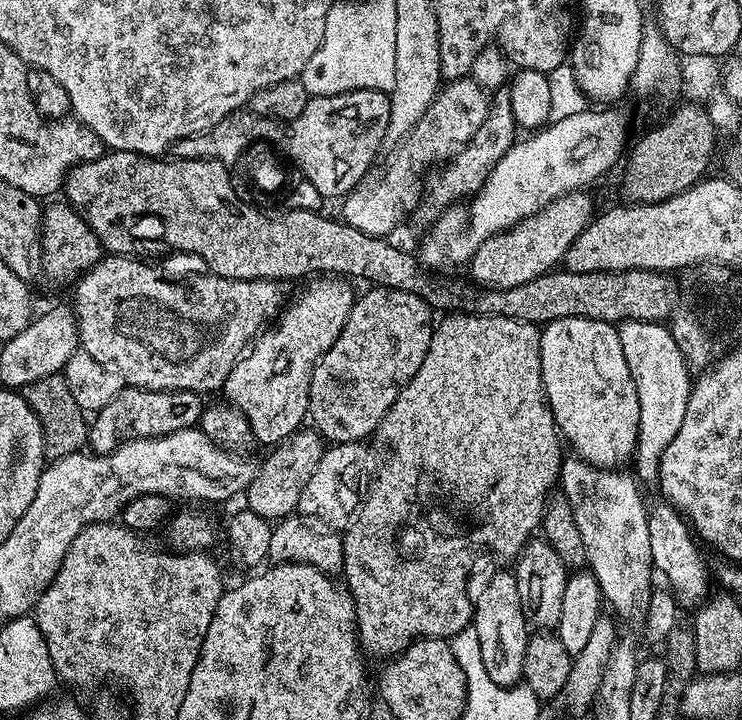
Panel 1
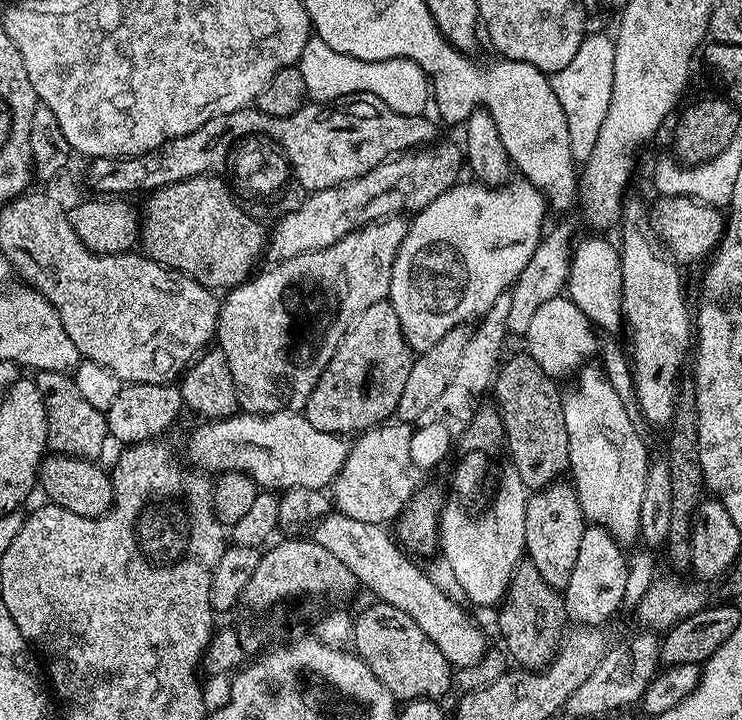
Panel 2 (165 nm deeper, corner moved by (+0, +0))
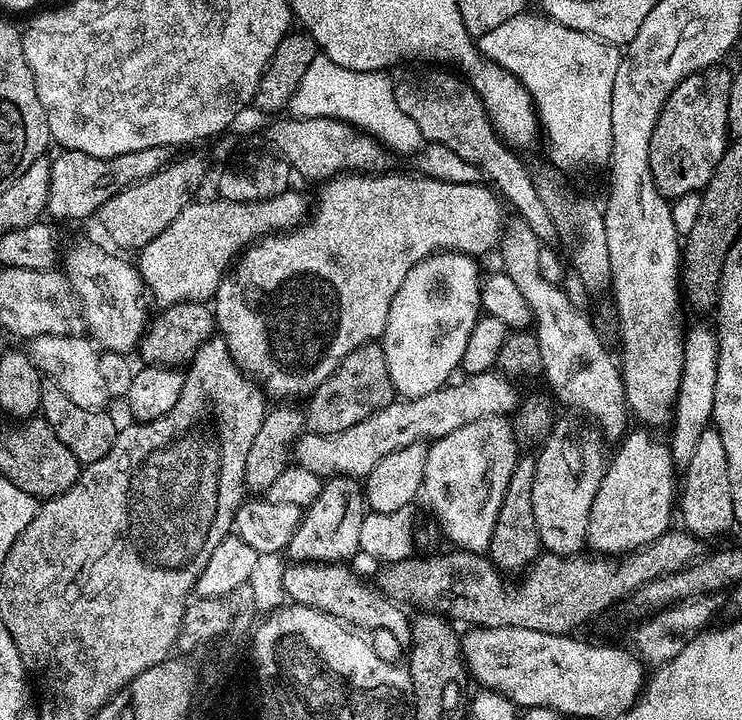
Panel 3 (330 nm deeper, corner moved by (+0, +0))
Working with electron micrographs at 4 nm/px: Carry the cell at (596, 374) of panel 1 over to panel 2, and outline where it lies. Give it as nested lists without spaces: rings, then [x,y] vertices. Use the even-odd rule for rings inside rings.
[[[561,294],[541,305],[533,315],[530,329],[524,335],[525,349],[527,355],[534,358],[538,366],[542,366],[544,373],[553,378],[561,378],[568,373],[571,375],[587,361],[584,359],[597,353],[598,341],[595,335],[595,327],[586,316],[574,306],[571,299]]]

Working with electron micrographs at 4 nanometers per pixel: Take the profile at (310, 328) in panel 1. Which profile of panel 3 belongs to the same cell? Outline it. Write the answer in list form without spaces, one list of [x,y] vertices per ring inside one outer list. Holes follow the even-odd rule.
[[[341,174],[339,176],[332,177],[331,180],[323,181],[319,185],[320,188],[320,201],[315,201],[314,207],[311,209],[310,215],[297,227],[295,230],[289,230],[283,234],[269,234],[267,236],[261,236],[255,244],[251,245],[239,257],[238,263],[225,275],[224,279],[220,281],[218,290],[214,297],[214,324],[218,329],[219,335],[223,336],[226,346],[230,350],[230,354],[234,358],[234,362],[240,367],[241,372],[245,377],[251,378],[255,383],[259,384],[265,397],[275,399],[280,402],[288,402],[293,398],[292,396],[304,396],[303,398],[311,397],[312,393],[316,391],[317,386],[322,382],[326,382],[326,378],[330,378],[336,373],[336,368],[344,361],[347,356],[353,352],[354,349],[362,347],[363,344],[371,344],[379,341],[384,335],[384,327],[386,326],[386,318],[390,314],[390,302],[394,302],[394,294],[398,294],[398,286],[402,286],[402,278],[406,278],[406,274],[410,274],[410,270],[418,262],[422,262],[425,258],[432,255],[434,252],[441,250],[446,252],[461,252],[464,256],[470,256],[473,258],[480,258],[483,252],[488,252],[497,247],[500,243],[500,238],[504,230],[506,223],[506,215],[500,209],[502,207],[502,200],[500,196],[496,194],[491,187],[485,186],[483,183],[479,184],[459,184],[458,182],[442,182],[441,180],[435,180],[429,176],[423,174],[415,174],[416,176],[388,176],[389,174]]]

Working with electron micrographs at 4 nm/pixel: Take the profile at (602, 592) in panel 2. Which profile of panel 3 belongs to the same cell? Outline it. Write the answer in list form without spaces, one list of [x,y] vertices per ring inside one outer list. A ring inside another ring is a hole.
[[[636,426],[624,433],[615,445],[616,453],[611,453],[607,461],[604,477],[598,486],[598,494],[594,494],[594,506],[590,506],[590,522],[588,523],[587,547],[593,553],[603,554],[608,558],[625,555],[645,548],[654,542],[663,532],[669,531],[668,524],[674,520],[674,505],[678,500],[678,469],[672,461],[672,450],[667,443],[655,440],[651,431]]]

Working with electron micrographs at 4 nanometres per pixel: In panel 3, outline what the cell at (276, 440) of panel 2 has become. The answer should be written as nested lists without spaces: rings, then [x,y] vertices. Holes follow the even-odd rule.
[[[489,370],[477,372],[464,379],[468,380],[457,379],[413,400],[397,399],[338,434],[323,436],[317,432],[305,431],[294,445],[295,463],[306,470],[314,470],[314,474],[322,478],[366,478],[370,470],[374,470],[374,466],[378,466],[378,462],[382,462],[382,458],[386,458],[386,454],[394,450],[420,441],[441,440],[446,434],[483,416],[502,416],[517,411],[516,388],[512,385],[515,383],[507,375]]]

